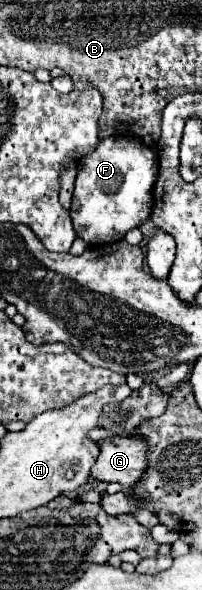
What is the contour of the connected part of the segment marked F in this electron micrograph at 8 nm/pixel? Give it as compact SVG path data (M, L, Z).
M111 136L101 140L99 146L79 162L79 174L75 178L75 192L69 208L75 234L89 244L107 244L123 240L129 230L141 226L153 210L153 184L157 180L157 166L157 152L153 148L145 148L135 138Z

